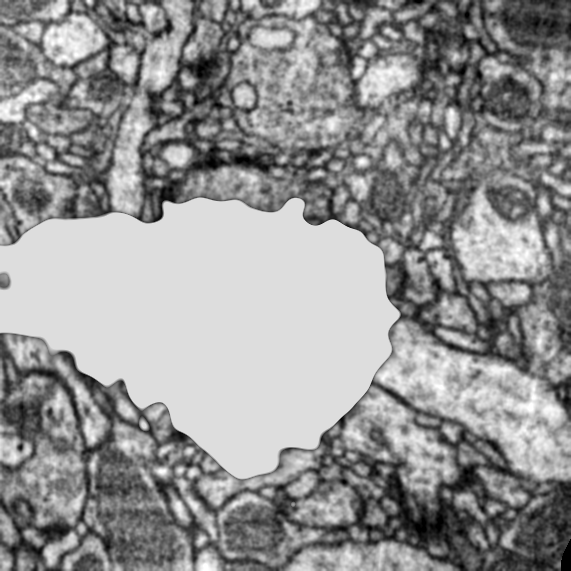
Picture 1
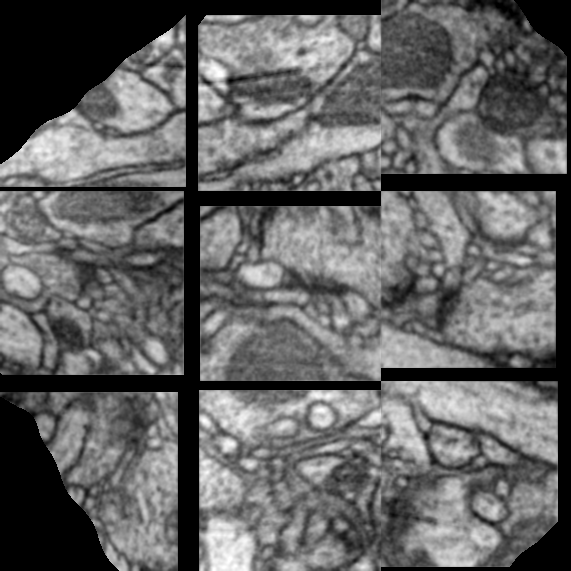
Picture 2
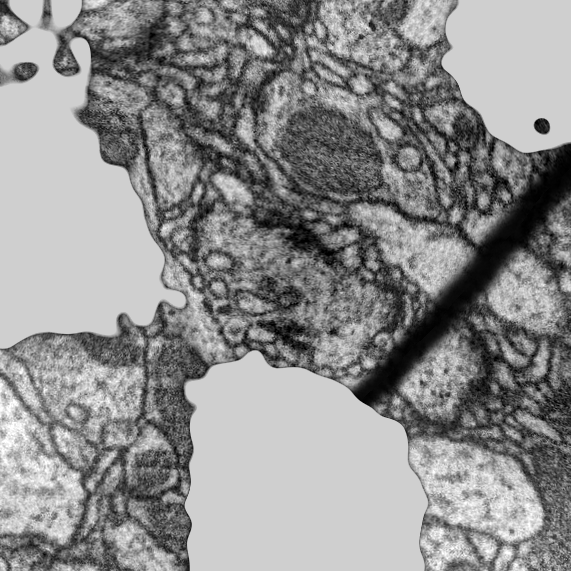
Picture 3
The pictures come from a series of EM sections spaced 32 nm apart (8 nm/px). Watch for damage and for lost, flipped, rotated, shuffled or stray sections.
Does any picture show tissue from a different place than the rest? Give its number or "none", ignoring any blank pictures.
none

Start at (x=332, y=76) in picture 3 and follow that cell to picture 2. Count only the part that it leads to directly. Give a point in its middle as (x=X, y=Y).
(x=203, y=418)

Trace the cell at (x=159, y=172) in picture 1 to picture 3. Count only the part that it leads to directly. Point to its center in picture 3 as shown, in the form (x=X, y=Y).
(x=239, y=58)

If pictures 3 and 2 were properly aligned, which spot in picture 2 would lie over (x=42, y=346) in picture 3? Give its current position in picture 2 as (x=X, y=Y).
(x=226, y=47)

